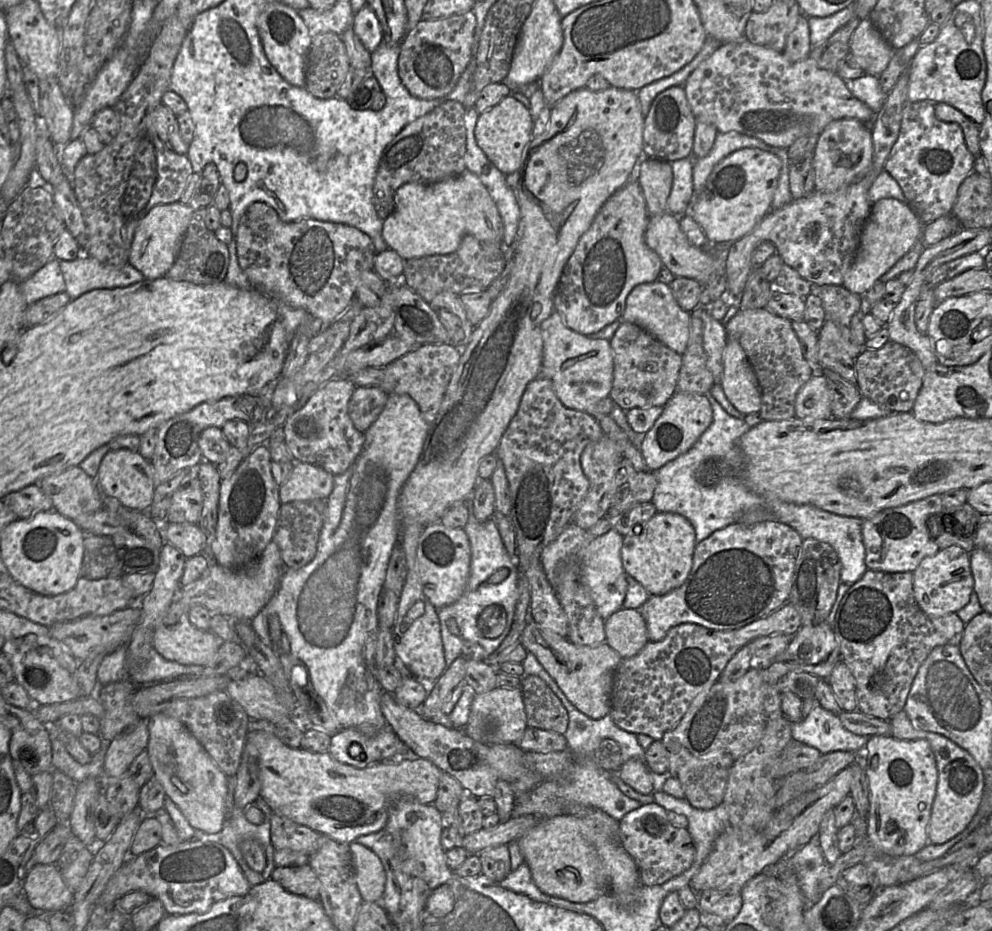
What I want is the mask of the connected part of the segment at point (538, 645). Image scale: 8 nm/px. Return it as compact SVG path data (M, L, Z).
M530 606L526 623L519 644L536 657L567 699L591 719L600 719L609 714L614 675L621 657L605 642L596 646L575 645L567 638L538 625L531 616Z

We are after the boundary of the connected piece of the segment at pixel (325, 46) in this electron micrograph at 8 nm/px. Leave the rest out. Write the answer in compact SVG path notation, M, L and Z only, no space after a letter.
M326 32L312 38L305 79L311 95L319 99L335 97L350 69L341 36Z

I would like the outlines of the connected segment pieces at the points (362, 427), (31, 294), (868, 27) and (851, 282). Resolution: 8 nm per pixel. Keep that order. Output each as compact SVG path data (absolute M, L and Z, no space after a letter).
M379 386L356 387L348 403L348 414L355 428L363 433L385 407L388 395Z
M52 258L28 279L20 282L20 289L27 305L66 289L59 260Z
M869 18L861 20L850 39L850 53L860 62L865 74L879 77L888 66L894 52L896 50L883 38Z
M894 198L875 202L861 229L859 245L842 286L853 294L864 295L922 238L923 226L908 203Z

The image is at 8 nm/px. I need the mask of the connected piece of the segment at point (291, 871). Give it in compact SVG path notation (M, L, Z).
M309 863L302 866L276 867L270 878L290 893L320 900L320 881Z

